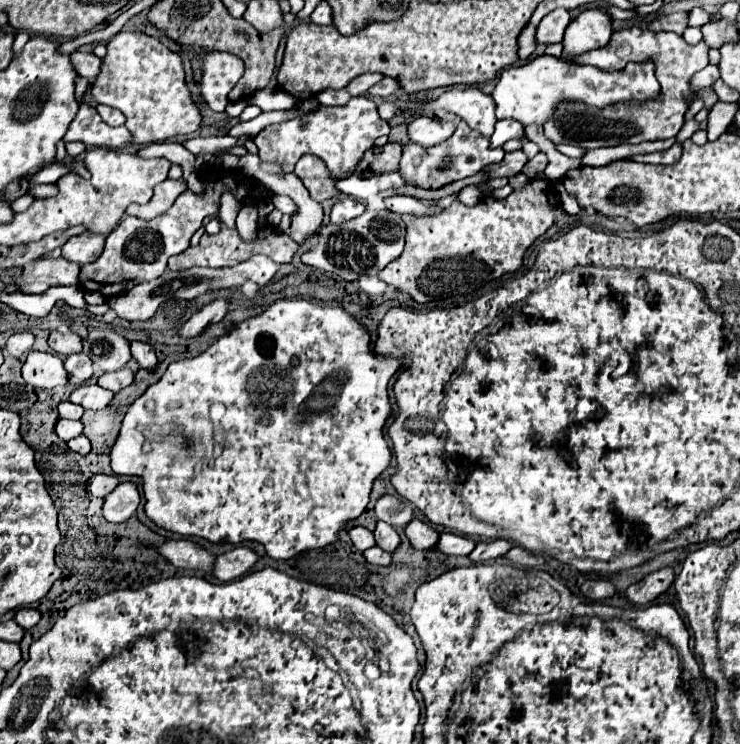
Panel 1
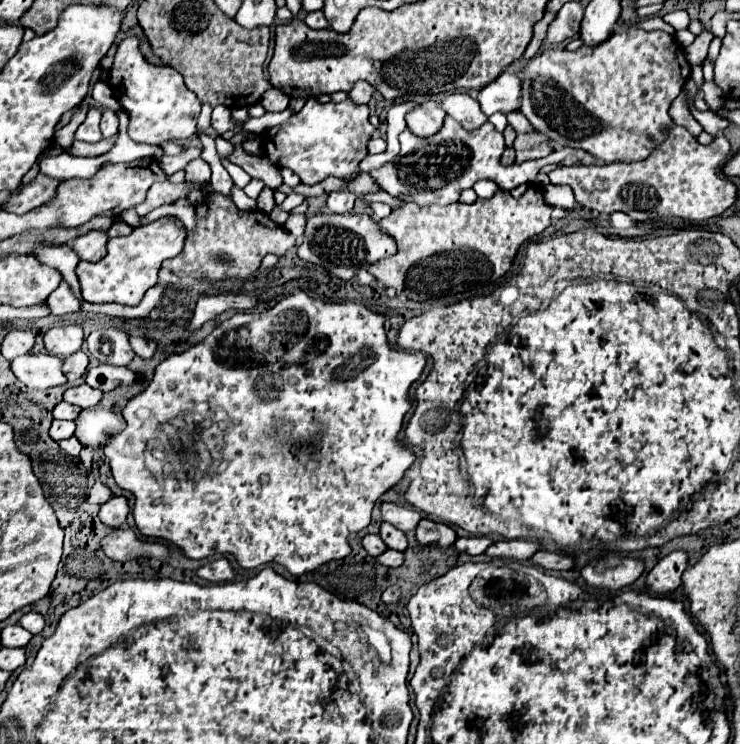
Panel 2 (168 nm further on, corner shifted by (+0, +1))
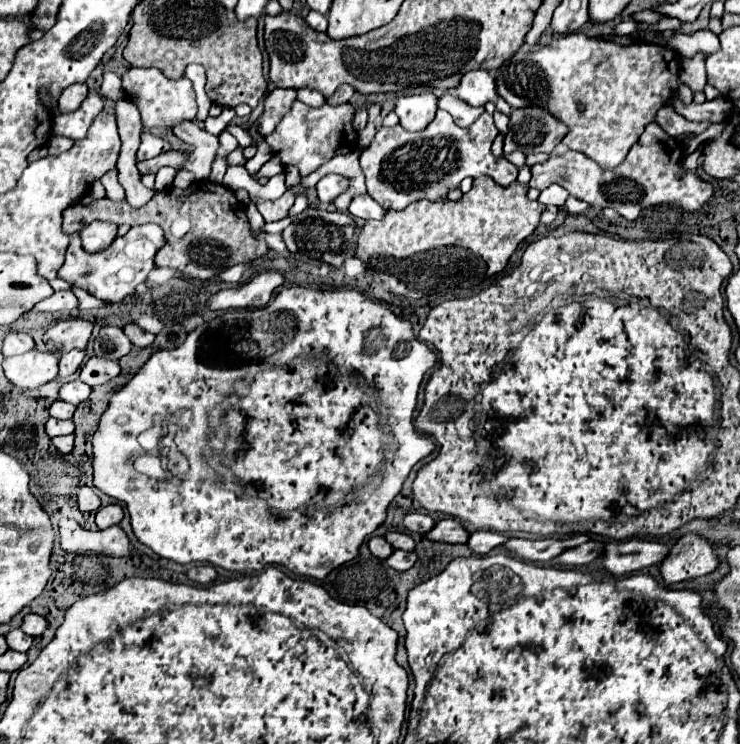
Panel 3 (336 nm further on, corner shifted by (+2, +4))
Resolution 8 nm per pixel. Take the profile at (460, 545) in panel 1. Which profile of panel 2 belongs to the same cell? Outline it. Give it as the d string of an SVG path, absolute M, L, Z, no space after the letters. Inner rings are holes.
M466 536L466 538L458 538L454 542L454 548L458 552L466 552L466 554L482 554L488 546L492 544L492 538L486 536Z

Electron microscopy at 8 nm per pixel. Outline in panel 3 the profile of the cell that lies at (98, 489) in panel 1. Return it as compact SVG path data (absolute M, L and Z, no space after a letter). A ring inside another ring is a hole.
M82 487L76 495L76 503L78 503L78 509L82 513L86 511L96 511L100 507L100 499L96 495L96 491L92 487Z

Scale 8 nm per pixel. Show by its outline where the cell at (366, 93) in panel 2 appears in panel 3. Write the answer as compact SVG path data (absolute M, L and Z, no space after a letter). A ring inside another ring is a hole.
M340 85L332 97L326 99L328 105L340 105L340 103L348 103L348 99L354 95L354 89L350 85Z

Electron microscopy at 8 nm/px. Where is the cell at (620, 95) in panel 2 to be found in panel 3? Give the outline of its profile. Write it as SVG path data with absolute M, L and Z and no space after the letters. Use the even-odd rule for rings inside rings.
M574 31L562 35L560 39L550 41L542 49L528 51L520 59L520 51L516 51L494 75L498 95L510 107L522 105L542 105L550 109L562 123L570 125L570 133L562 139L574 151L580 151L594 159L602 167L616 167L626 159L630 147L638 141L644 127L652 123L654 113L662 109L670 97L674 97L678 89L678 57L668 53L658 45L648 43L632 43L628 47L620 47L614 43L598 41L596 37L588 37L584 31ZM578 103L584 103L584 111L578 111Z

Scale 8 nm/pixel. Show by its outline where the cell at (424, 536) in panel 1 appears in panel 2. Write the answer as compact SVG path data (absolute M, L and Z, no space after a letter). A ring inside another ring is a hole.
M420 520L416 526L416 538L420 544L434 544L434 546L452 546L456 540L456 532L442 522L434 520Z

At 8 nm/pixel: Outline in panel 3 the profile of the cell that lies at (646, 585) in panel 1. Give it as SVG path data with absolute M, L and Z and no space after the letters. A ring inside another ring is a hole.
M688 533L674 547L672 553L660 563L660 573L668 585L702 577L716 571L720 559L710 539Z

